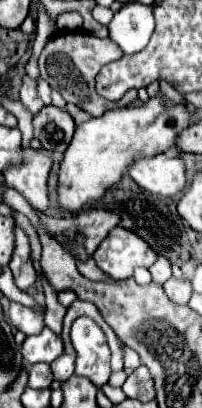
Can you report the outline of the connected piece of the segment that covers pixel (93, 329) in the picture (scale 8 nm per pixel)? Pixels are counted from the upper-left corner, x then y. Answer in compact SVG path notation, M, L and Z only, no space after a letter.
M77 318L71 326L71 342L77 352L75 376L89 378L95 386L109 380L109 346L103 330L91 318Z

